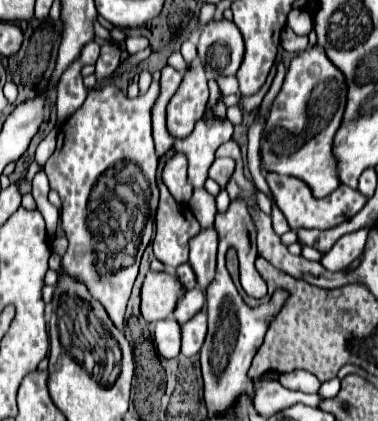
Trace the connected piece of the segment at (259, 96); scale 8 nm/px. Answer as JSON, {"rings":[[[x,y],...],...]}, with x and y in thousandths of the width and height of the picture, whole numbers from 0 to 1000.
{"rings":[[[722,154],[698,202],[688,209],[688,216],[683,216],[677,226],[661,226],[661,230],[640,230],[635,249],[646,254],[646,264],[667,268],[672,259],[683,259],[683,254],[688,254],[688,245],[693,245],[696,230],[701,230],[706,219],[712,216],[720,192],[725,188],[725,176],[730,176],[730,171],[733,171],[730,154]]]}

